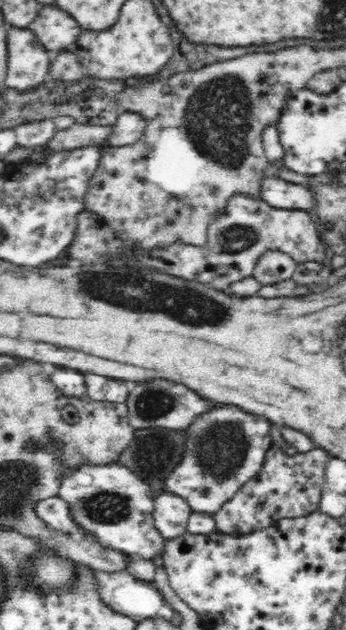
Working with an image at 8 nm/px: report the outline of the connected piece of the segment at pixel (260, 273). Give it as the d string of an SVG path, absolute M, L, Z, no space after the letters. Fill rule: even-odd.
M266 251L253 271L253 276L262 285L280 283L290 279L297 263L290 255L278 251Z

